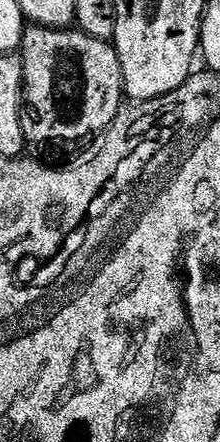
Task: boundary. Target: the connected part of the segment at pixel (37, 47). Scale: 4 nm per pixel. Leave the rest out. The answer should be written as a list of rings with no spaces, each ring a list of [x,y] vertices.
[[[33,26],[23,31],[19,56],[23,60],[20,120],[30,155],[52,150],[75,156],[85,142],[99,138],[115,121],[125,95],[121,64],[110,41],[75,28]]]

